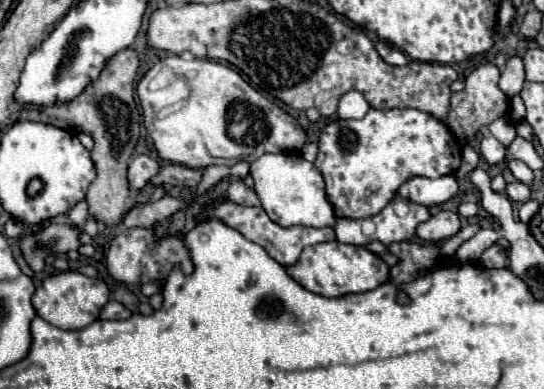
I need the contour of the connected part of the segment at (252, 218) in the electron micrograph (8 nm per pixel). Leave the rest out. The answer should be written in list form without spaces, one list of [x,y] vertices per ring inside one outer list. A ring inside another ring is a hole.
[[[224,201],[220,203],[218,207],[210,209],[208,217],[214,217],[214,219],[220,219],[224,221],[226,225],[230,225],[232,229],[240,231],[246,239],[250,239],[252,243],[258,243],[260,247],[266,249],[266,253],[276,259],[280,265],[292,265],[298,257],[300,257],[300,251],[308,245],[316,245],[316,243],[324,243],[324,241],[332,241],[334,239],[334,229],[316,229],[316,227],[304,227],[304,225],[292,225],[292,227],[282,227],[278,223],[274,223],[266,211],[262,207],[240,207],[240,205],[234,205],[232,201]]]

